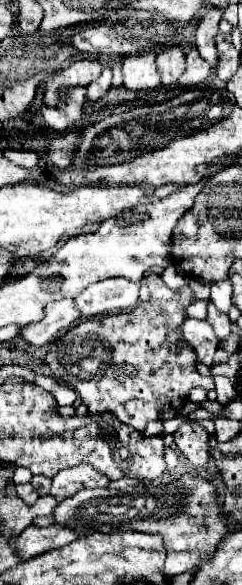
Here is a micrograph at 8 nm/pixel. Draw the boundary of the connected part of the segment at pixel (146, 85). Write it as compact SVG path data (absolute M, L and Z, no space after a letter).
M140 53L128 55L122 61L124 71L124 87L134 93L146 93L160 87L158 71L156 71L156 55L154 53Z

